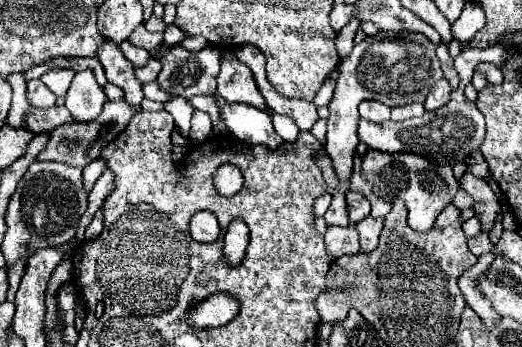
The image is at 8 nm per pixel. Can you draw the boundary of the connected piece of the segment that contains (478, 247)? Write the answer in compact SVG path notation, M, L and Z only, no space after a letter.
M480 232L478 235L469 238L468 248L477 257L489 252L496 255L496 250L489 242L488 233L486 232Z

